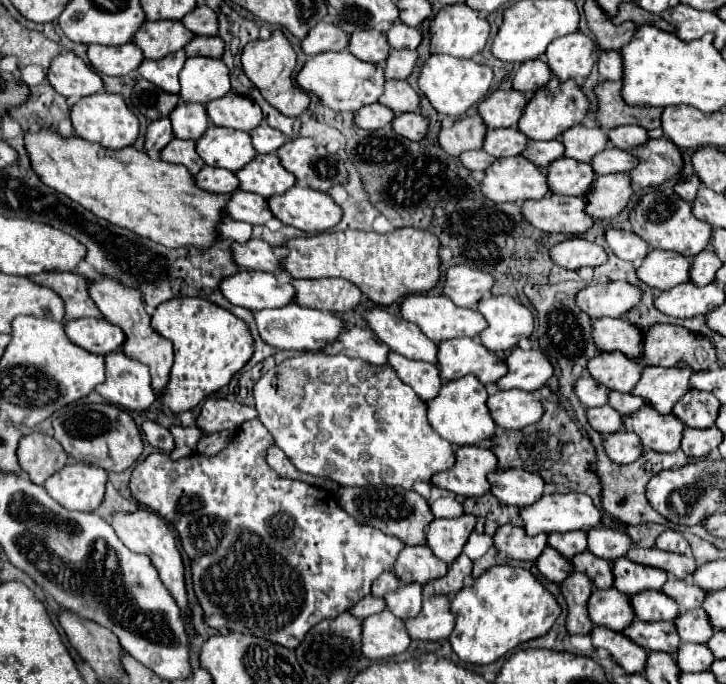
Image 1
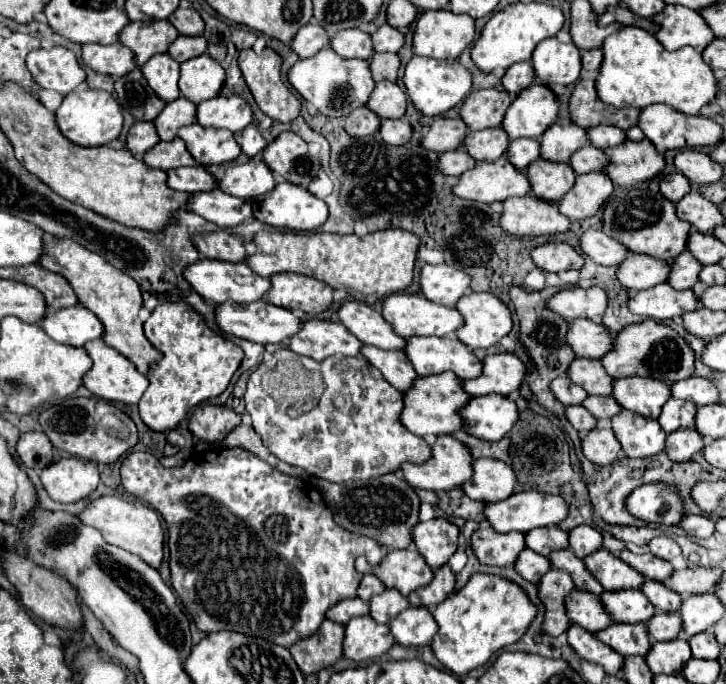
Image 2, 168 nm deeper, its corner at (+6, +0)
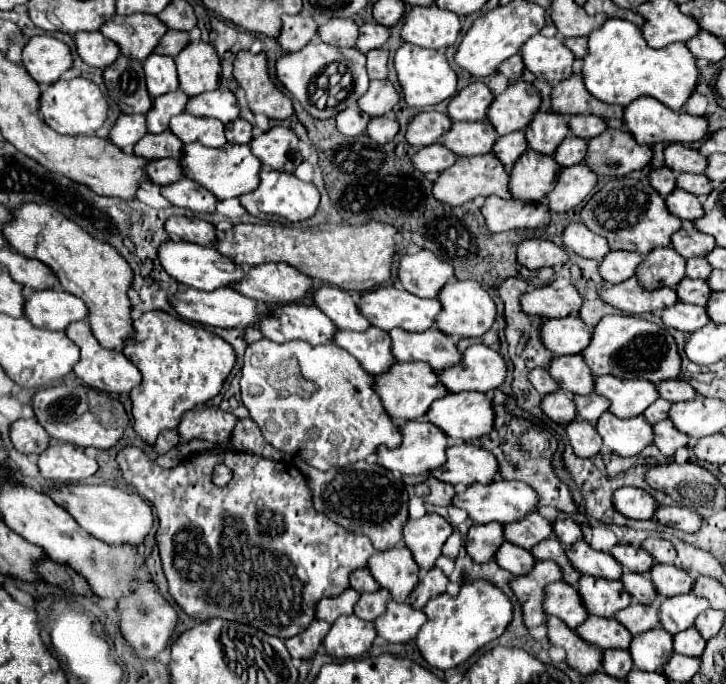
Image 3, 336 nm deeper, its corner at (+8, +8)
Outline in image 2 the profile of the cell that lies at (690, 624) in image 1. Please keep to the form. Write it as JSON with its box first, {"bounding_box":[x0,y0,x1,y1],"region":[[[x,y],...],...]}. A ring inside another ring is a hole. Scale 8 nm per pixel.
{"bounding_box":[646,612,682,642],"region":[[[656,612],[646,622],[646,626],[648,626],[648,634],[650,634],[652,642],[666,642],[672,638],[678,638],[678,634],[682,632],[682,622],[676,612],[672,612],[672,614]]]}

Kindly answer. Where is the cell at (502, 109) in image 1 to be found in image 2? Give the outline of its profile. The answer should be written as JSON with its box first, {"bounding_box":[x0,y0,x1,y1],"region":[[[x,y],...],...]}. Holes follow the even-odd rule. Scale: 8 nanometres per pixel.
{"bounding_box":[460,90,512,130],"region":[[[474,90],[460,108],[460,118],[470,130],[484,130],[502,124],[512,96],[504,90]]]}

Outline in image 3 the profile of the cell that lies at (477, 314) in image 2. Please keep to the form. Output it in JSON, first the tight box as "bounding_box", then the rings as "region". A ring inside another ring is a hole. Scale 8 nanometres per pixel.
{"bounding_box":[436,280,496,338],"region":[[[458,280],[448,282],[442,290],[438,300],[442,302],[442,312],[436,318],[438,330],[442,330],[448,336],[462,336],[462,338],[480,338],[486,334],[492,324],[496,322],[496,304],[490,298],[490,294],[474,280]]]}

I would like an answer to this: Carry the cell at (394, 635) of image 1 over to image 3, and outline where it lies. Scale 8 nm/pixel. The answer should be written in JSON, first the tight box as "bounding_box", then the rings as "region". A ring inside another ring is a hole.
{"bounding_box":[324,616,376,658],"region":[[[358,616],[338,618],[328,636],[324,638],[326,654],[336,658],[358,658],[366,654],[376,638],[376,628],[372,622],[364,622]]]}

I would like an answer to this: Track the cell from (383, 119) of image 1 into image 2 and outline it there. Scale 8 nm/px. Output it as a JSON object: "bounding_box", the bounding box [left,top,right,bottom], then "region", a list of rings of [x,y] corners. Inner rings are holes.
{"bounding_box":[344,106,380,138],"region":[[[366,106],[354,110],[352,114],[348,114],[344,118],[344,130],[352,136],[352,138],[364,138],[364,136],[372,136],[374,132],[378,132],[380,128],[380,118],[368,110]]]}

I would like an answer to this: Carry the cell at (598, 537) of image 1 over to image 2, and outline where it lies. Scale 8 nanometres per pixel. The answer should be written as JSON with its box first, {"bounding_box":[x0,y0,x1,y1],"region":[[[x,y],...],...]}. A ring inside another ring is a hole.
{"bounding_box":[568,526,602,558],"region":[[[576,526],[568,532],[568,544],[578,558],[584,558],[602,548],[602,534],[592,526]]]}

